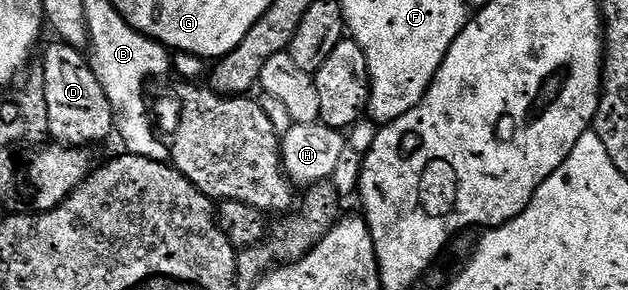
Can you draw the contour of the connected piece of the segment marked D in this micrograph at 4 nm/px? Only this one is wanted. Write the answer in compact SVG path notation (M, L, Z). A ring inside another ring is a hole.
M53 43L40 57L44 67L44 99L48 99L48 127L57 144L91 147L116 129L116 114L91 62L73 45Z

